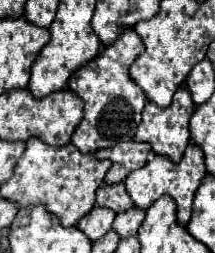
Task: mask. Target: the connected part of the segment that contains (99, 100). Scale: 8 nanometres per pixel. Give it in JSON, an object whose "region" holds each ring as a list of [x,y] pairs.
{"region":[[[126,30],[114,44],[104,46],[96,60],[82,66],[68,80],[68,90],[84,102],[84,118],[72,134],[72,144],[82,154],[90,154],[100,148],[110,148],[118,142],[130,142],[134,138],[146,98],[144,94],[140,94],[140,88],[132,82],[128,68],[142,52],[144,44],[140,42],[138,34],[134,30]]]}

